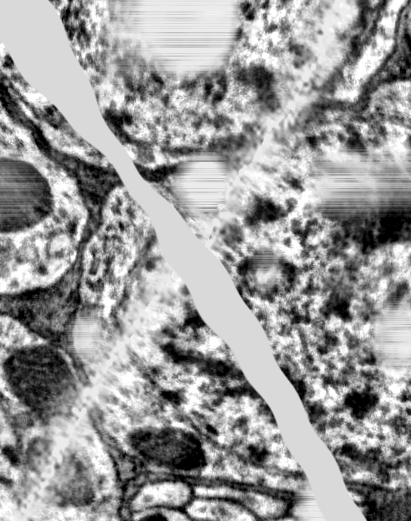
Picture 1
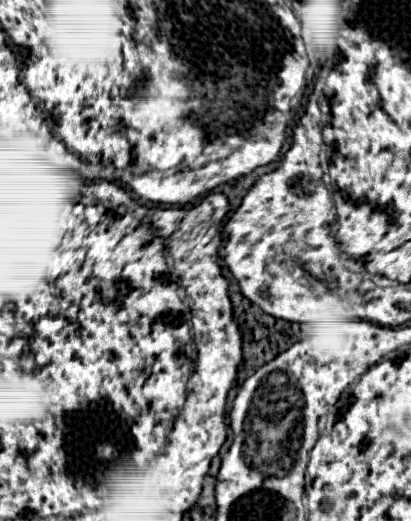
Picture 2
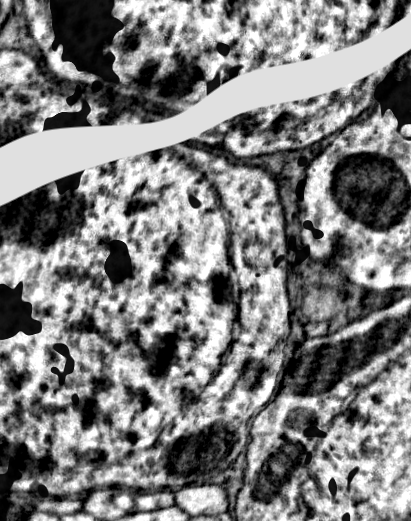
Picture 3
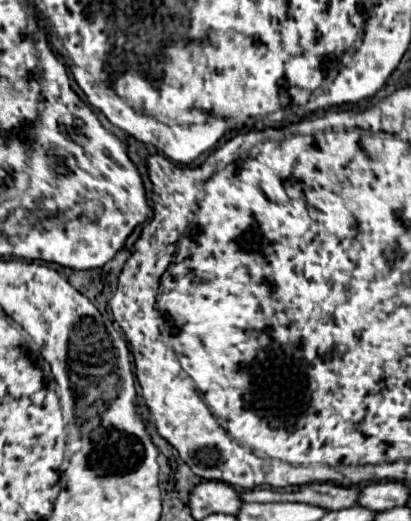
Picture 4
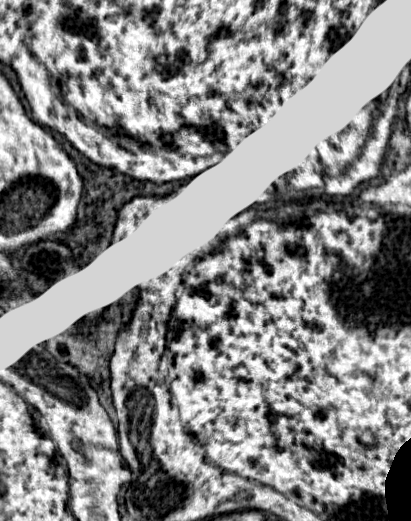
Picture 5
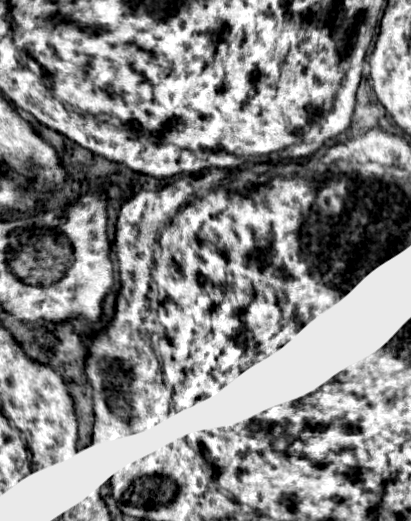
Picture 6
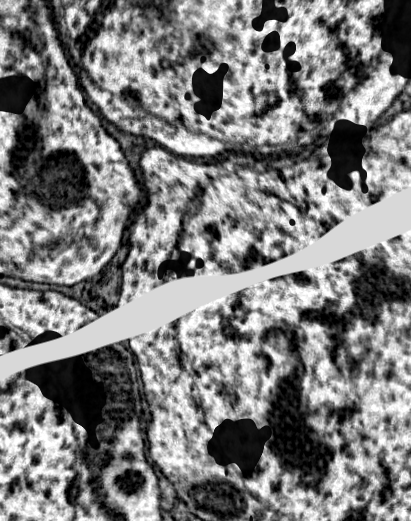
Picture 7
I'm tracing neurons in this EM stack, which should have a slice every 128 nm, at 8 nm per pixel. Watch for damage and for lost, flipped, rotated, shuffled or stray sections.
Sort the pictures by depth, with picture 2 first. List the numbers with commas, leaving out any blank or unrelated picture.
2, 4, 7, 1, 3, 5, 6

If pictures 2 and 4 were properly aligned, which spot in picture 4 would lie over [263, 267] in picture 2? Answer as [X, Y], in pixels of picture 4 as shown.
[117, 221]

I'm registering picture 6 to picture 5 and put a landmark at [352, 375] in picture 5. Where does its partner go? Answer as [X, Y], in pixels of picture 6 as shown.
[374, 388]

